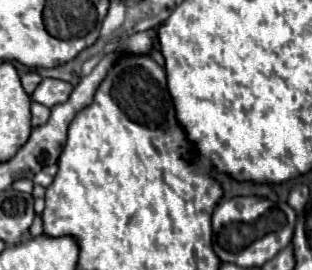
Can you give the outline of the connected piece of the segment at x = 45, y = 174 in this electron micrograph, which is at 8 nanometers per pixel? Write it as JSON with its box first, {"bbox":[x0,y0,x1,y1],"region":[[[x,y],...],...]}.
{"bbox":[32,166,56,188],"region":[[[46,166],[46,168],[42,168],[32,180],[34,180],[34,184],[40,184],[40,186],[44,186],[44,188],[48,188],[50,184],[52,184],[52,180],[54,180],[54,176],[56,176],[56,166]]]}

